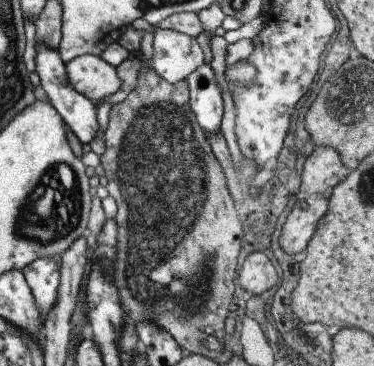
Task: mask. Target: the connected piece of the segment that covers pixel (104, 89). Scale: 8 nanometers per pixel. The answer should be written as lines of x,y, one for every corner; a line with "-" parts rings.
80,55
64,62
63,66
68,86
93,104
120,88
120,73
99,55

